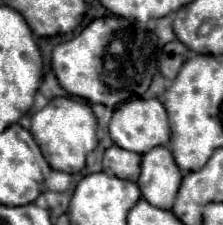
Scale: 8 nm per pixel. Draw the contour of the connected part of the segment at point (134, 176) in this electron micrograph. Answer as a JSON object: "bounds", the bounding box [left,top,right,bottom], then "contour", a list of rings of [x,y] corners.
{"bounds":[104,146,140,182],"contour":[[[110,146],[104,152],[104,158],[106,158],[108,170],[114,176],[124,178],[124,180],[132,180],[132,182],[138,180],[138,176],[140,176],[140,156],[136,152],[128,152],[124,148]]]}

